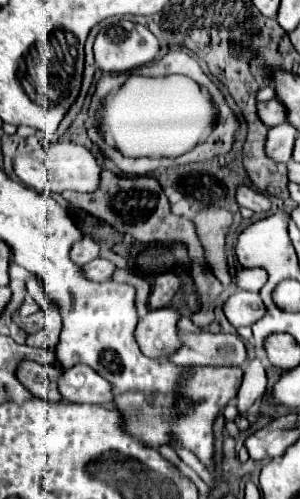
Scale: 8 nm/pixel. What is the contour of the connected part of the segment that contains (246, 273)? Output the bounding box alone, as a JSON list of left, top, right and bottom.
[236,267,268,291]

